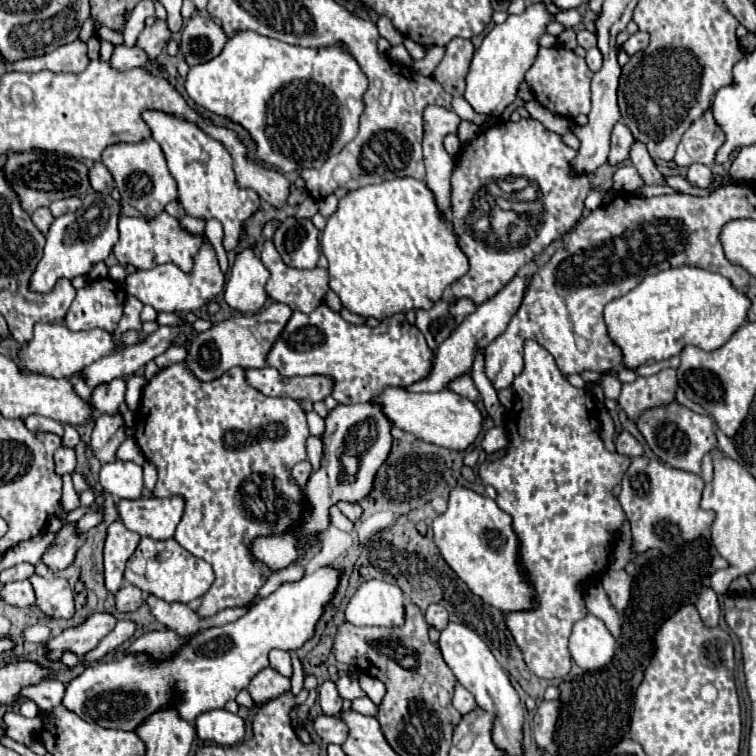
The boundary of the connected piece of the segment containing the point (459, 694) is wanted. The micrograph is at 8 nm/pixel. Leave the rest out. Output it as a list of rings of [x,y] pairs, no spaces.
[[[459,682],[455,684],[455,692],[453,692],[453,706],[455,706],[461,714],[467,714],[467,712],[471,712],[471,710],[475,710],[475,708],[477,708],[473,694],[471,694],[469,690],[465,690]]]

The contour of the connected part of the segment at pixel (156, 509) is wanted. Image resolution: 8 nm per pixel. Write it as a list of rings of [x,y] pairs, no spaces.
[[[137,498],[137,500],[119,500],[117,512],[123,518],[123,524],[137,532],[139,536],[149,536],[155,540],[165,540],[175,534],[179,518],[183,518],[183,498]]]

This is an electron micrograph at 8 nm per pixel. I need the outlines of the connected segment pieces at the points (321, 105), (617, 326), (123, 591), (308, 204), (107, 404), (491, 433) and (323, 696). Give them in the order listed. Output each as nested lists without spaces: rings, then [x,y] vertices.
[[[239,30],[227,38],[219,56],[189,70],[185,88],[195,104],[201,104],[207,110],[227,116],[247,128],[257,144],[257,156],[263,164],[281,172],[293,172],[323,166],[329,154],[341,152],[341,148],[355,138],[359,116],[363,112],[361,98],[367,90],[367,78],[345,48],[301,48],[259,36],[251,30]]]
[[[683,266],[683,268],[669,268],[657,274],[651,274],[625,296],[609,302],[605,306],[605,324],[607,324],[607,334],[611,342],[615,342],[615,346],[621,348],[621,354],[623,354],[621,364],[629,370],[635,370],[639,366],[669,360],[671,356],[681,354],[681,350],[689,344],[699,346],[701,350],[707,350],[707,352],[717,350],[745,322],[747,310],[749,310],[749,298],[743,292],[735,290],[725,276],[713,274],[701,268]]]
[[[125,582],[119,592],[115,594],[115,600],[117,600],[117,610],[119,612],[131,612],[131,610],[137,610],[141,604],[143,604],[143,598],[141,598],[141,590],[129,582]]]
[[[307,198],[305,202],[301,202],[299,204],[299,208],[297,208],[297,219],[308,218],[311,219],[313,214],[317,214],[317,202],[313,200],[313,198]]]
[[[113,378],[111,382],[103,382],[103,386],[97,386],[91,396],[91,404],[105,414],[115,414],[123,402],[125,402],[123,378]]]
[[[493,426],[491,430],[487,430],[485,436],[483,436],[481,446],[483,446],[483,450],[487,454],[495,454],[499,450],[505,450],[507,448],[507,432],[505,432],[505,428]]]
[[[327,680],[321,684],[319,688],[319,704],[323,708],[323,714],[337,714],[341,710],[341,698],[339,698],[339,692],[337,692],[337,686],[333,680]]]

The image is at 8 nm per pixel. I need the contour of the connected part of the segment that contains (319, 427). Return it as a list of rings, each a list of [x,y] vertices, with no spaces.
[[[317,412],[307,414],[307,424],[309,424],[309,430],[313,436],[321,436],[325,430],[325,420]]]

